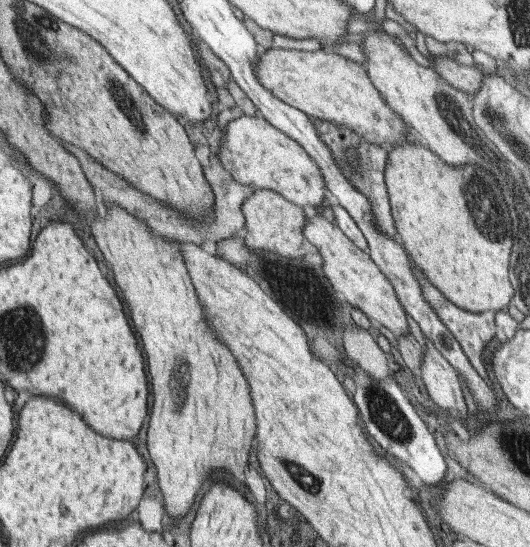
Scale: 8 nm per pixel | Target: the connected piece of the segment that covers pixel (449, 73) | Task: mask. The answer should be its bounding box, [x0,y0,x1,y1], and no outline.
[428,55,485,95]

